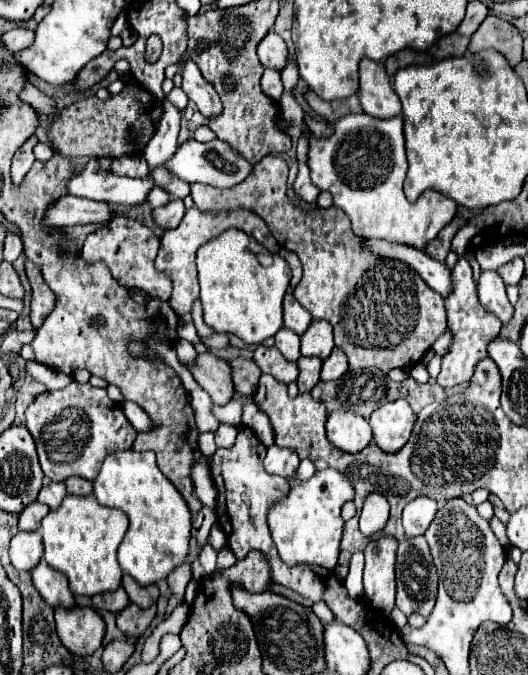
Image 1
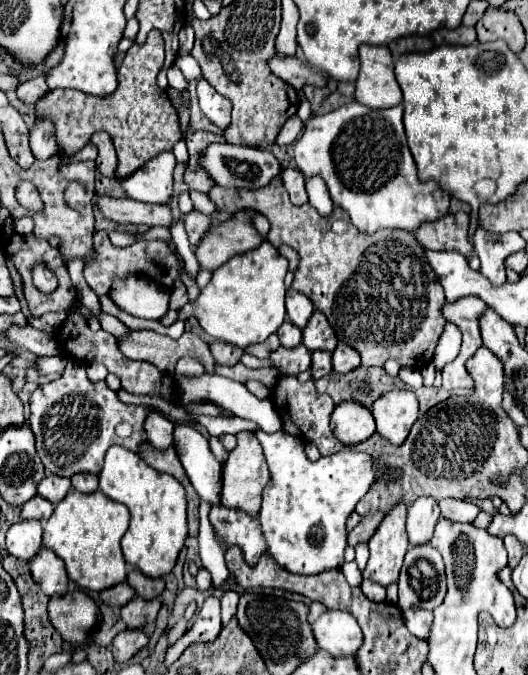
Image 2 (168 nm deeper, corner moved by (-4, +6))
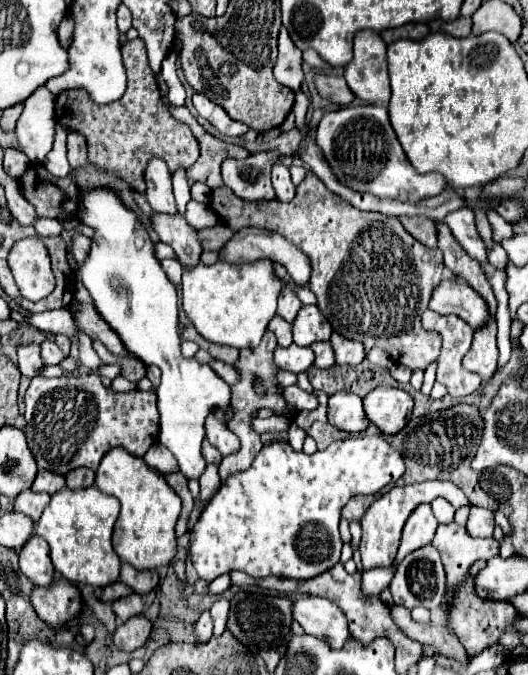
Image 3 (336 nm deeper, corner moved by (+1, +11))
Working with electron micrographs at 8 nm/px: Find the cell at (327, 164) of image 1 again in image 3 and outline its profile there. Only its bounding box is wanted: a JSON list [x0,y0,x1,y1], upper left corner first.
[315,104,447,202]

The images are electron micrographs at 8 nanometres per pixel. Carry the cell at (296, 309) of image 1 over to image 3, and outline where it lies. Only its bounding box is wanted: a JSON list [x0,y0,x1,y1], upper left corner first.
[277,286,303,322]

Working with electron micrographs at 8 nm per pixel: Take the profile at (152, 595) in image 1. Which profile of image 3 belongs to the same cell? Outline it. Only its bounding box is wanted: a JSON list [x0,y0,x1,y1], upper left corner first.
[119,564,159,594]

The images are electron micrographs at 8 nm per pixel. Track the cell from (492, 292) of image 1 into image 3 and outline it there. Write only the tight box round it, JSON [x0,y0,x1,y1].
[445,208,487,264]

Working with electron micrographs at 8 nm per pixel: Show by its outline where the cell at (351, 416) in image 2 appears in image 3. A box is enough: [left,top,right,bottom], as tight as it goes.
[329,392,369,434]

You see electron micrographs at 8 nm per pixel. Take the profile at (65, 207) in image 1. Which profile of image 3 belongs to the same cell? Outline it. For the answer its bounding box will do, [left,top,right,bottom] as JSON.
[153,214,203,266]

